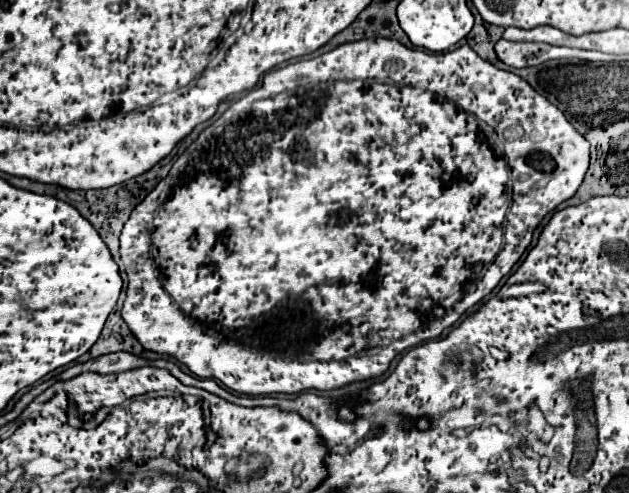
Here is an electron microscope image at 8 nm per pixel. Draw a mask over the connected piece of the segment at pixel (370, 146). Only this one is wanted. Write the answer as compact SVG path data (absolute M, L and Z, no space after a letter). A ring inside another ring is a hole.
M393 38L347 42L317 58L303 58L291 66L265 74L263 82L253 92L231 104L221 118L199 134L199 138L175 160L169 174L135 206L121 232L121 258L129 276L121 316L145 350L169 354L185 364L195 376L219 380L229 390L247 396L299 394L303 390L325 392L343 388L351 382L377 378L387 372L391 360L399 352L413 348L419 342L439 338L443 330L451 328L469 308L489 296L527 250L533 230L541 220L561 202L575 196L587 168L589 142L569 124L565 114L517 74L499 70L479 58L471 46L465 44L451 52L425 52L411 50ZM247 132L275 132L269 152L255 158L251 148L235 150L235 140L247 140ZM317 318L325 318L327 324L335 324L337 330L317 338Z

